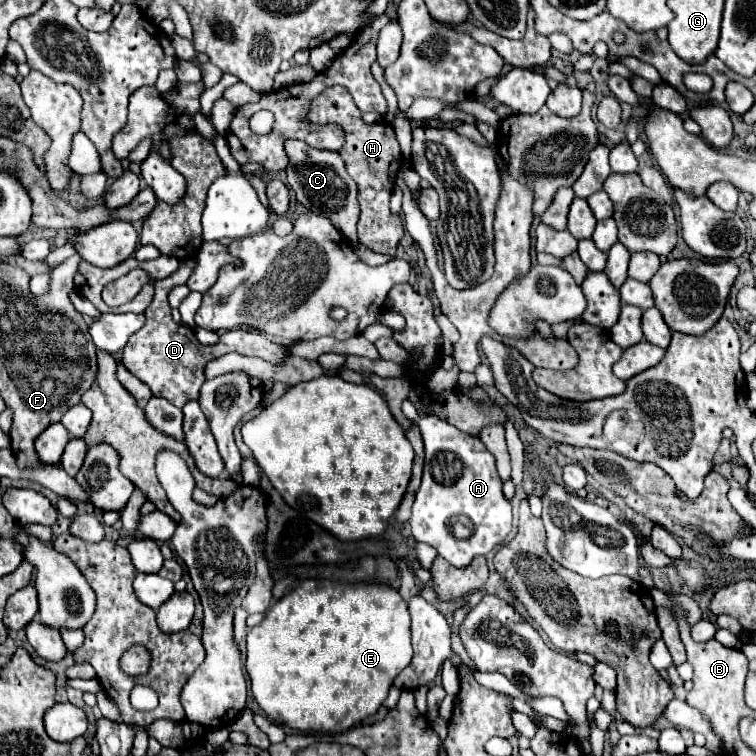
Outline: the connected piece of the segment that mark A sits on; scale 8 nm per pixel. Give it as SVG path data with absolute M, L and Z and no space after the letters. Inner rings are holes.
M408 399L403 401L401 409L407 418L417 421L425 443L423 481L415 495L411 517L413 537L419 543L435 547L451 565L467 567L473 557L487 555L497 545L503 545L511 533L511 503L501 491L503 485L497 475L495 457L479 437L459 431L435 415L419 417L415 405ZM457 515L467 515L473 521L473 535L469 539L459 540L451 535L449 517Z

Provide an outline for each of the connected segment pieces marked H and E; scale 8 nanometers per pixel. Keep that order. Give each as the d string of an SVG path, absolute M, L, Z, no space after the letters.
M329 87L321 93L321 97L310 105L308 119L311 123L321 125L326 123L339 123L345 131L345 147L339 151L339 155L345 161L347 173L357 183L357 199L361 205L361 215L357 223L357 235L359 243L363 243L367 249L375 253L395 255L395 249L405 235L403 223L399 215L391 215L389 211L389 197L395 187L395 177L401 167L401 149L395 139L395 131L389 123L379 121L373 125L367 125L361 119L361 111L353 103L351 95L343 87Z
M305 579L305 581L319 581L315 589L307 589L303 583L299 587L295 587L291 593L287 593L285 597L281 597L273 607L269 607L269 611L265 613L265 619L249 629L247 633L247 673L251 677L251 691L255 701L259 703L259 707L265 711L265 715L277 723L277 725L285 725L297 731L321 731L321 733L343 733L351 727L355 727L357 723L361 723L365 717L371 717L377 713L377 709L381 707L381 703L387 697L389 687L393 685L393 679L399 675L401 669L405 669L411 663L411 619L409 619L409 611L407 611L407 603L401 599L401 595L395 589L389 589L387 585L379 585L379 583L337 583L337 581L329 581L329 579Z

